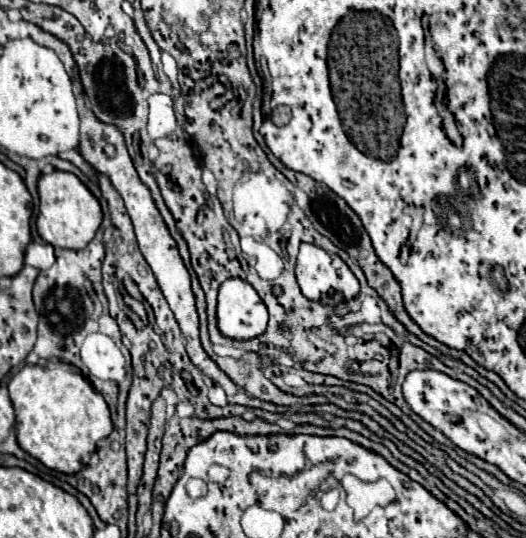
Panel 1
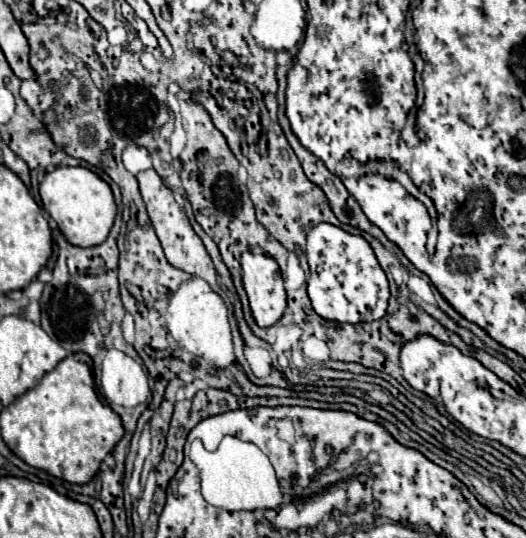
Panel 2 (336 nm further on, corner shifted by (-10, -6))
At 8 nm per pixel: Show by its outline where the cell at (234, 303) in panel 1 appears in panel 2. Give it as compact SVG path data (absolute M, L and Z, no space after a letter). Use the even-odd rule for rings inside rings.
M264 252L242 254L242 282L258 326L274 326L286 308L286 290L278 262Z

